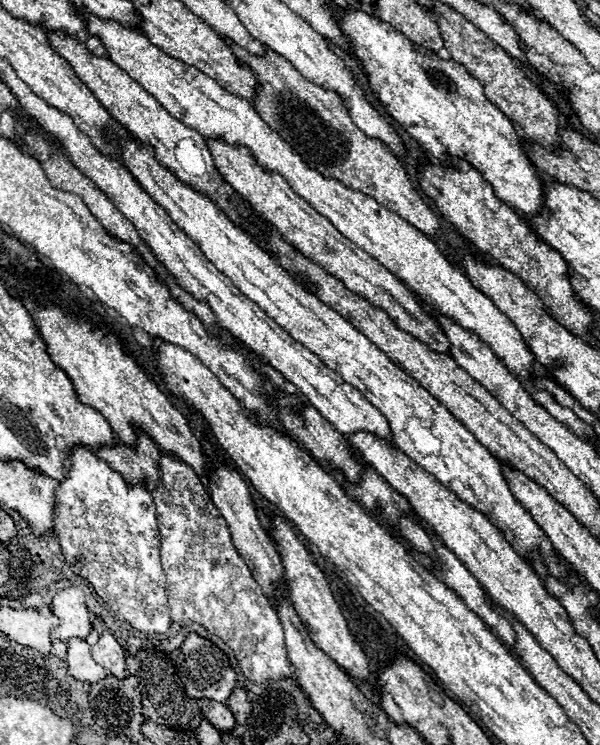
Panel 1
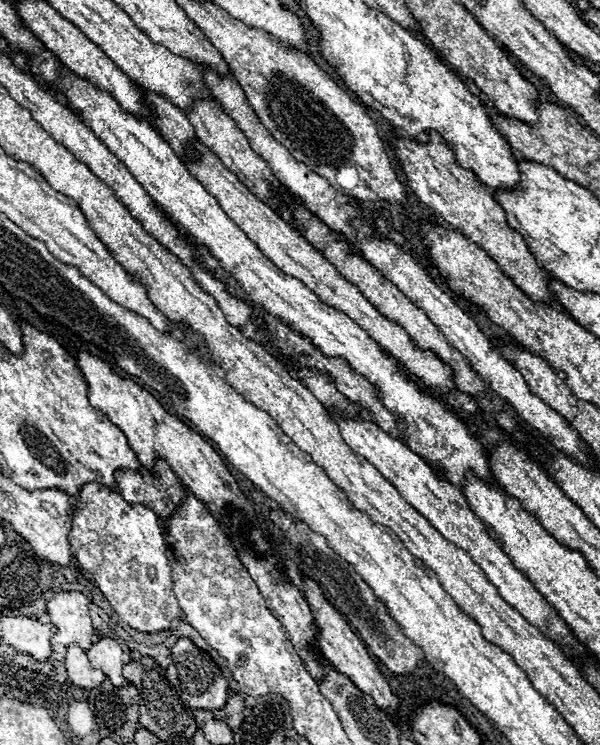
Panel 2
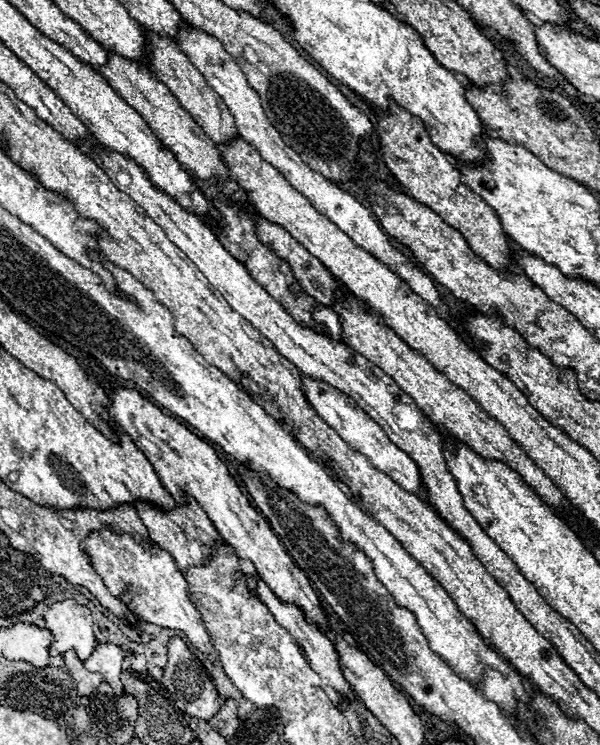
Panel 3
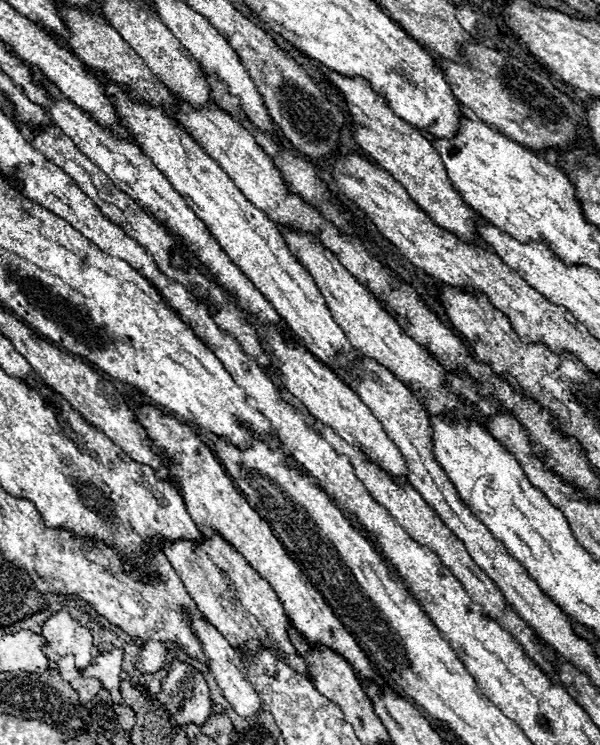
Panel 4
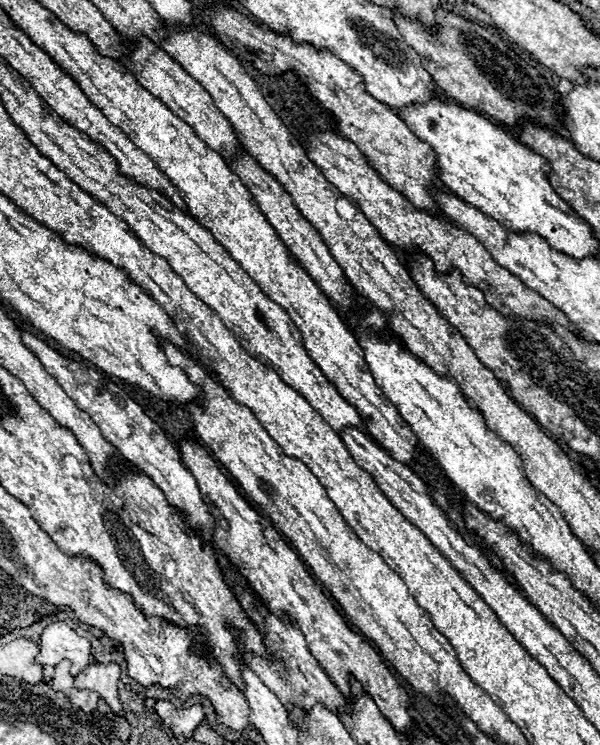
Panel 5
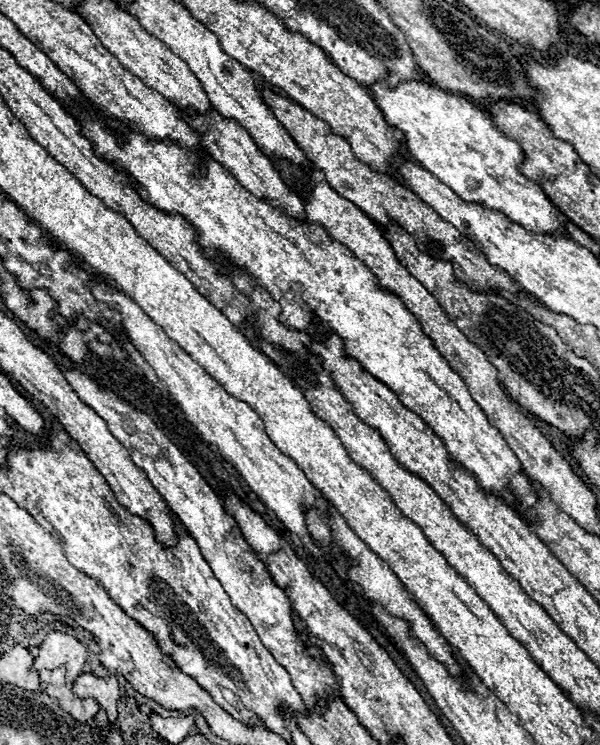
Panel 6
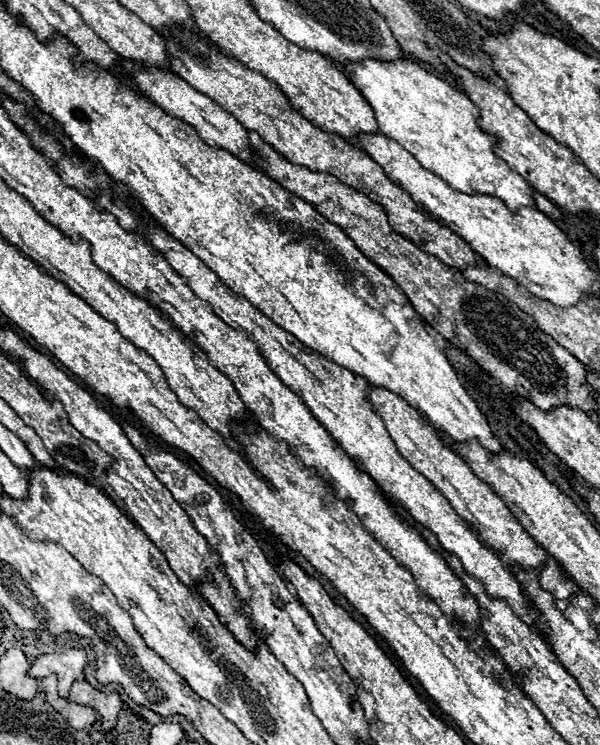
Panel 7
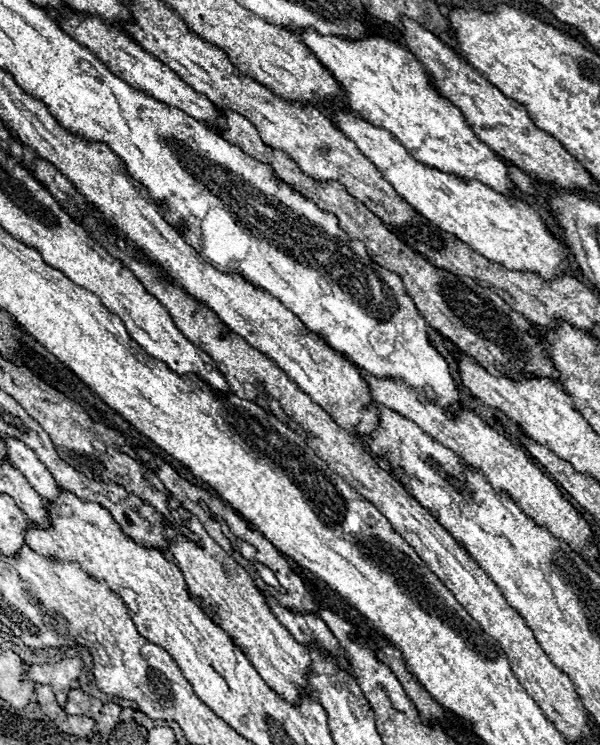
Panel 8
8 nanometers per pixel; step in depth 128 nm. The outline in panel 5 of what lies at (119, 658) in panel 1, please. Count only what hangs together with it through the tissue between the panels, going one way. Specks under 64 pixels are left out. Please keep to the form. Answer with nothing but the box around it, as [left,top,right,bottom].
[76,662,122,714]

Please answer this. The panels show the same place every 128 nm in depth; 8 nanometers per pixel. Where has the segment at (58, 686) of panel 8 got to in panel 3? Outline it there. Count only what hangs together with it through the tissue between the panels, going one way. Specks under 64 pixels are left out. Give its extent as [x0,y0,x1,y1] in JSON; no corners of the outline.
[44,600,98,660]

